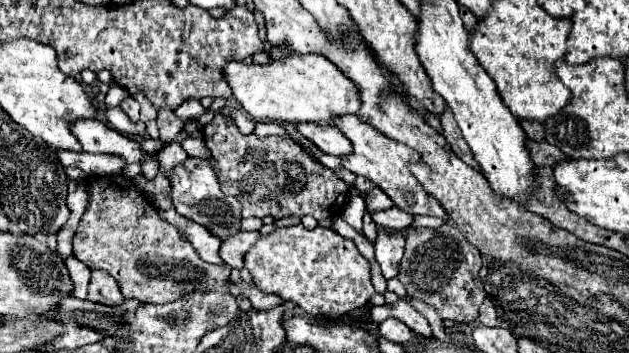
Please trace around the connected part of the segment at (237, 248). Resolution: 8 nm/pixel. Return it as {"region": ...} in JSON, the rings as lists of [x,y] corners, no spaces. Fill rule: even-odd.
{"region":[[[238,232],[232,238],[226,238],[220,246],[220,258],[236,270],[244,268],[244,254],[262,238],[260,232]]]}

